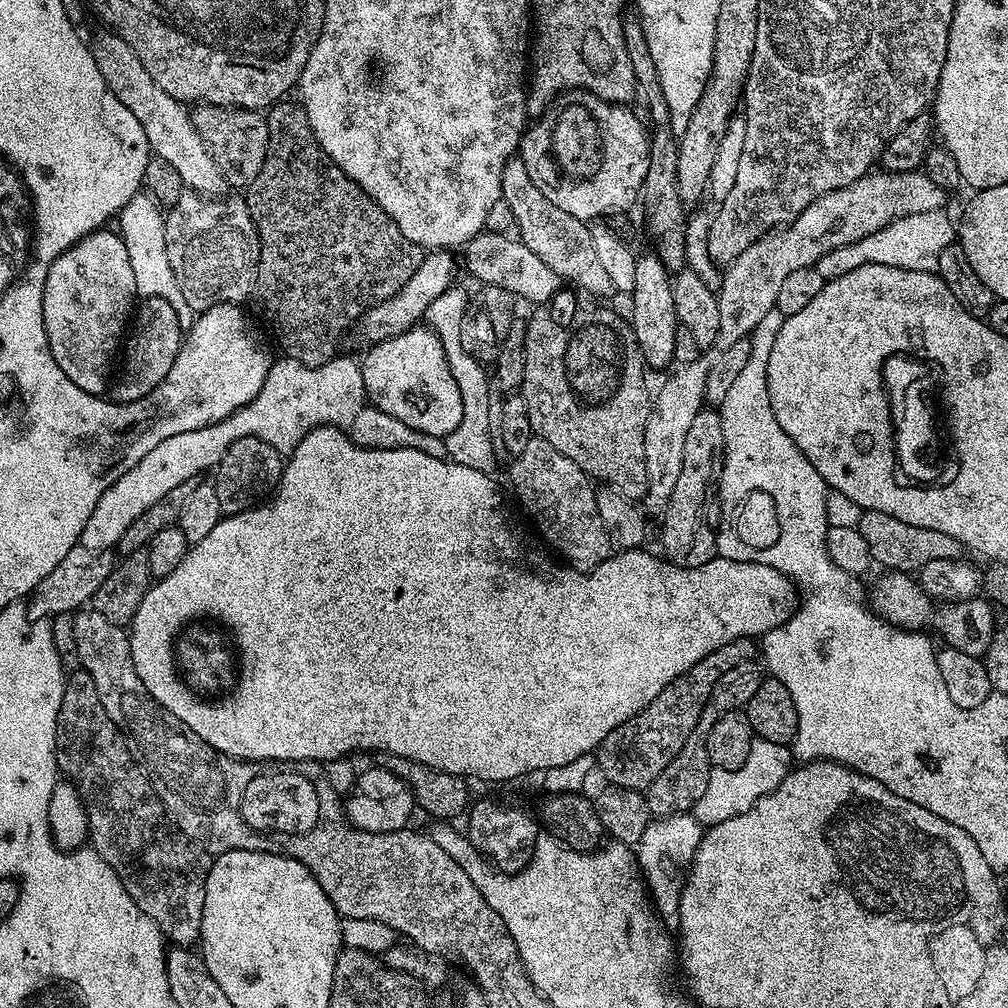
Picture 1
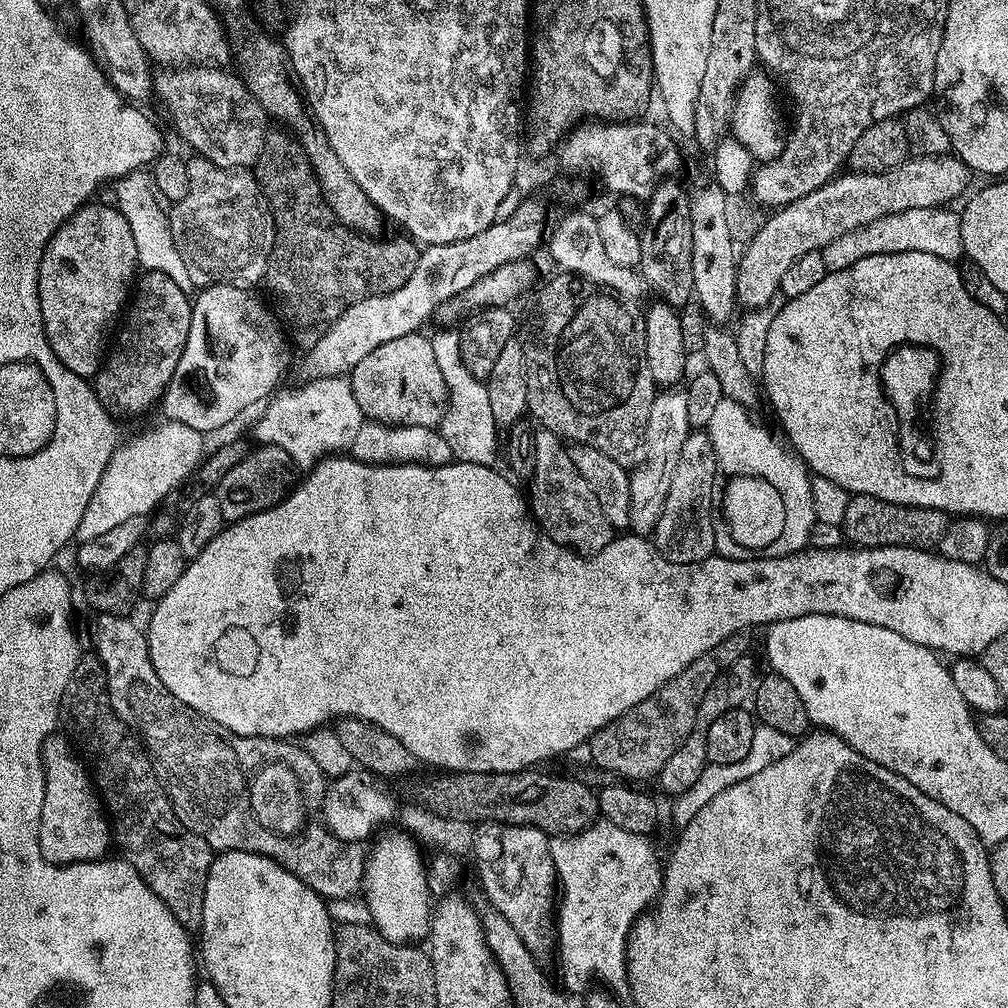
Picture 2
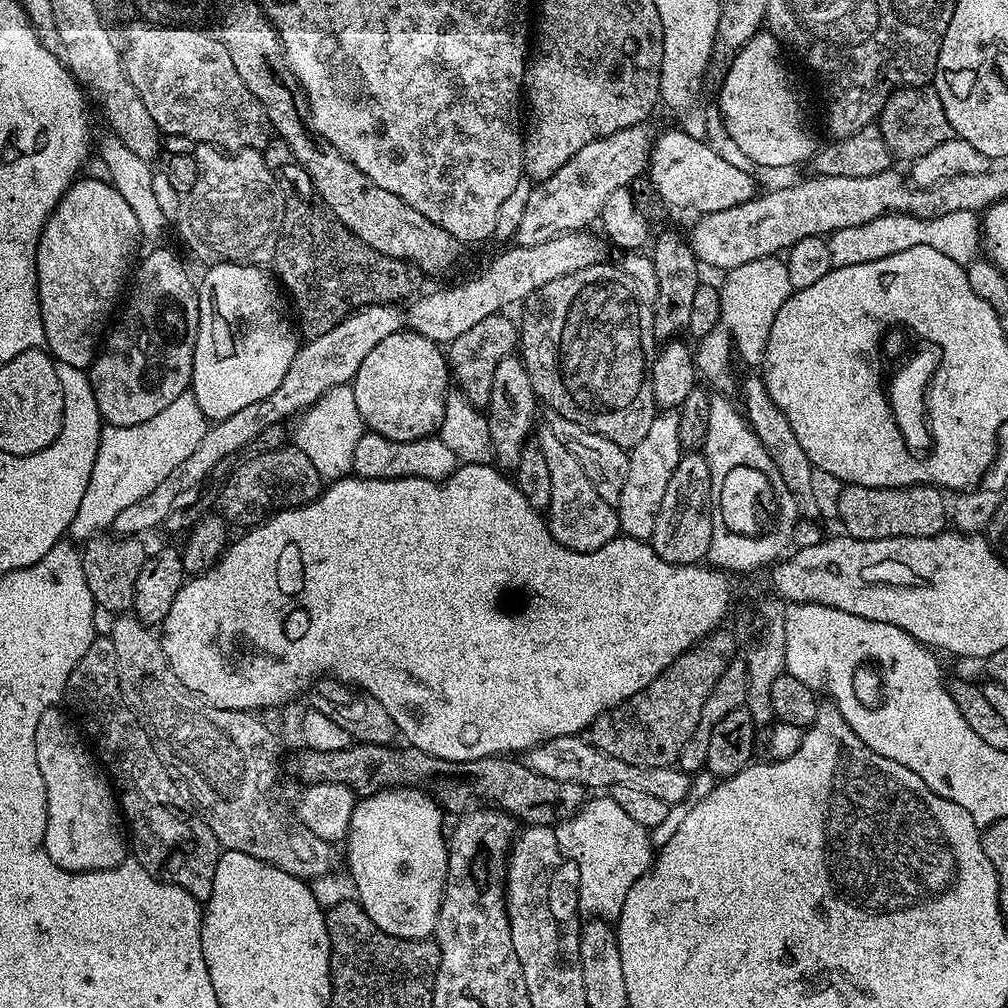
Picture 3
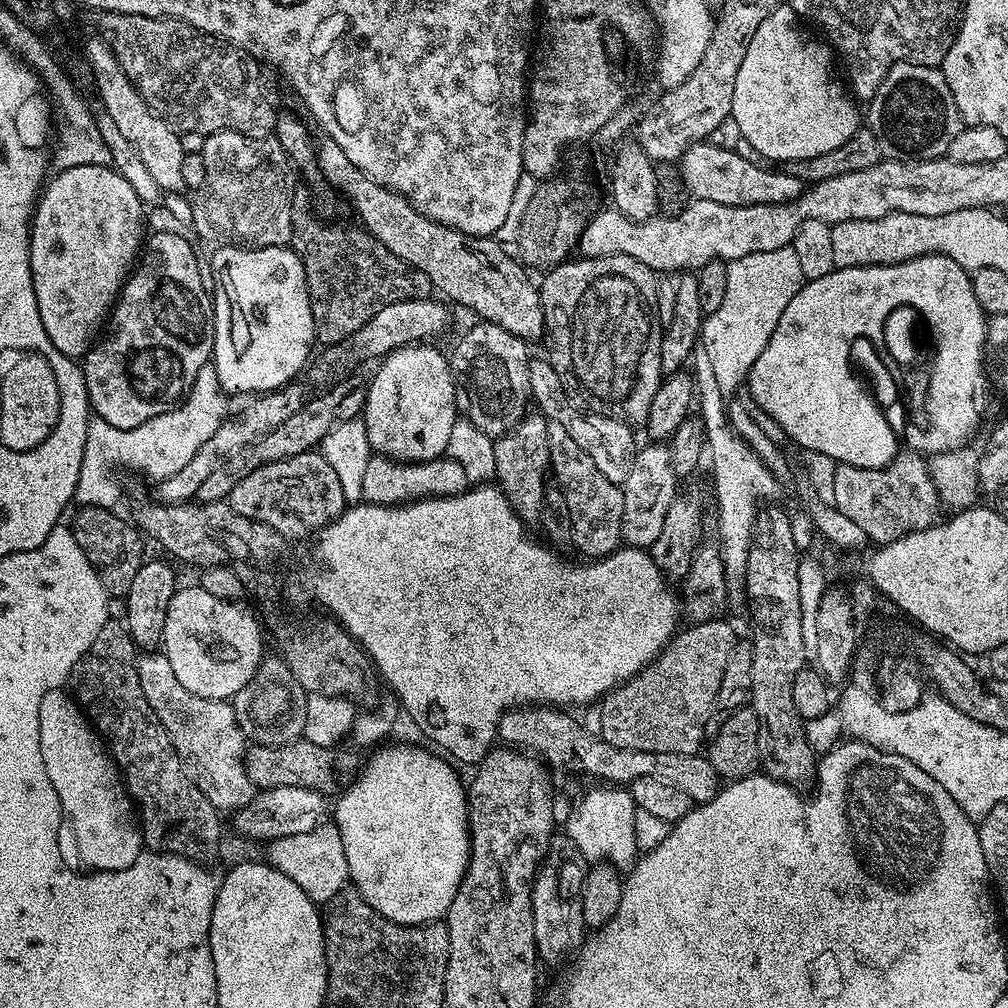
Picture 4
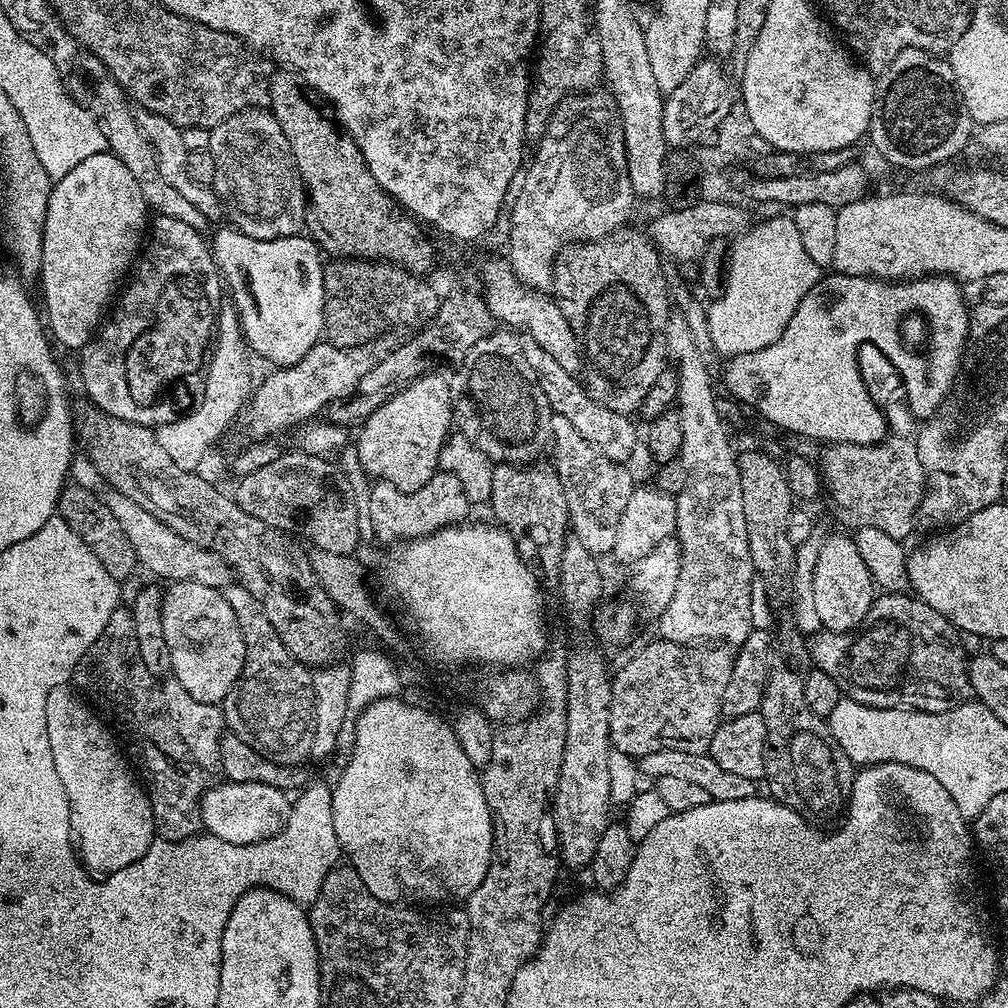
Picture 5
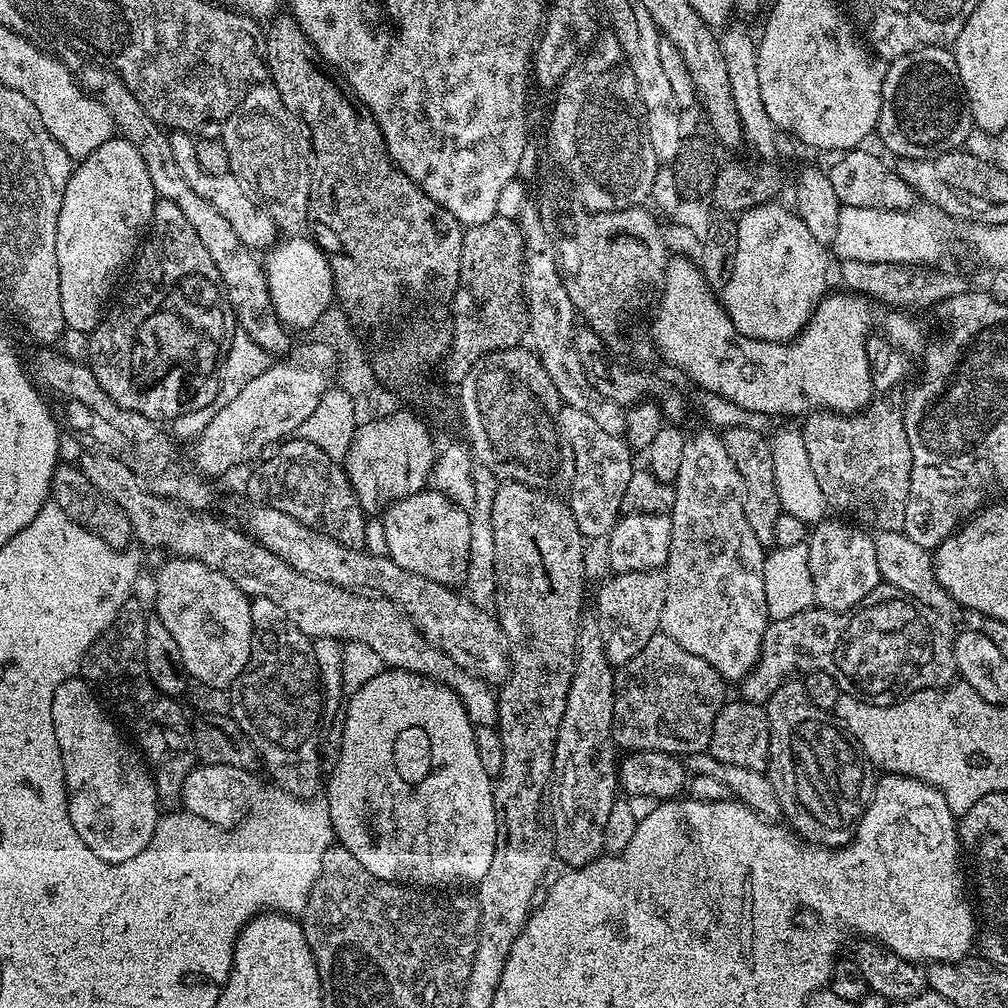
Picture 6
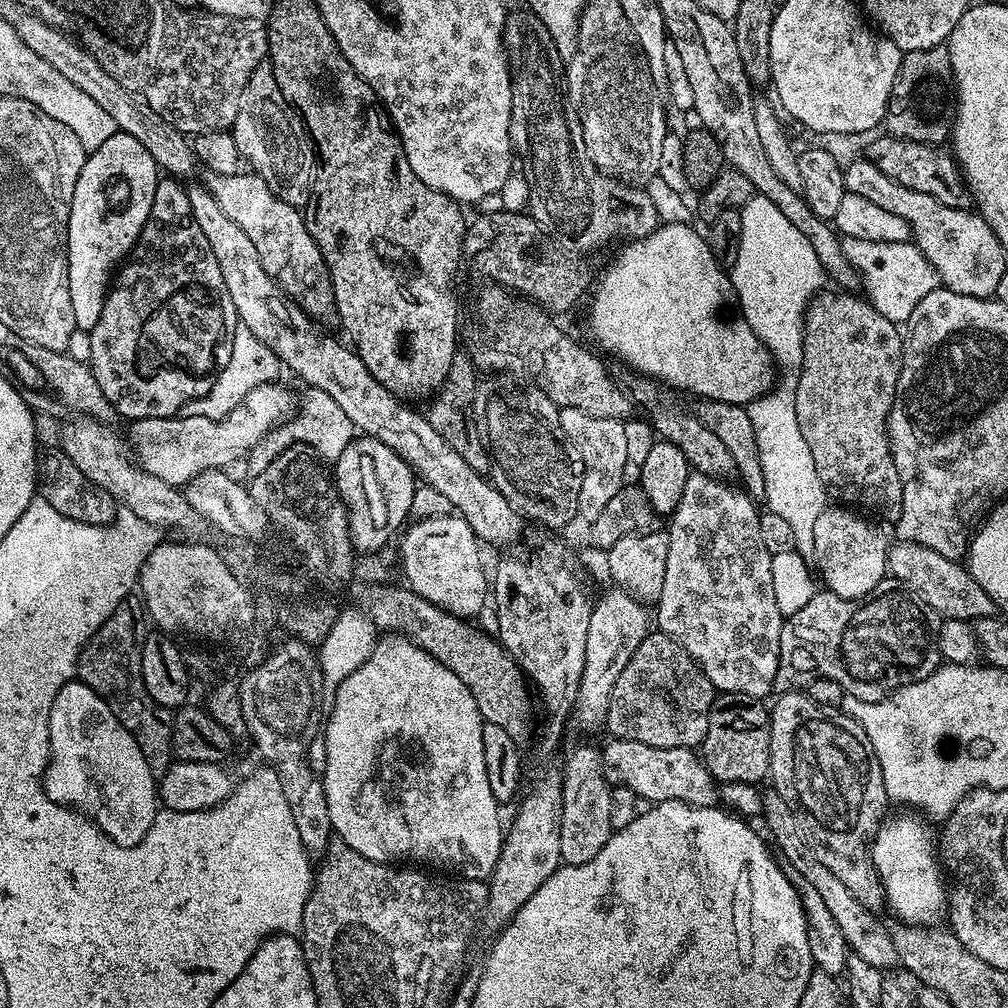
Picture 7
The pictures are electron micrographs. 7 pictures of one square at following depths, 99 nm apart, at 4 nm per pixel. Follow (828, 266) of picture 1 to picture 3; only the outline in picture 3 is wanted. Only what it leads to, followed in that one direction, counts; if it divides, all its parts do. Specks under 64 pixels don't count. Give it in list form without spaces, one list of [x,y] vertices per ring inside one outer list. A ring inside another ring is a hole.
[[[958,210],[934,218],[908,216],[904,212],[889,212],[887,216],[874,218],[874,222],[862,222],[862,226],[846,226],[827,237],[828,249],[835,267],[858,266],[862,262],[874,262],[910,246],[930,246],[954,258],[954,262],[969,265],[982,252],[982,220],[977,213]]]

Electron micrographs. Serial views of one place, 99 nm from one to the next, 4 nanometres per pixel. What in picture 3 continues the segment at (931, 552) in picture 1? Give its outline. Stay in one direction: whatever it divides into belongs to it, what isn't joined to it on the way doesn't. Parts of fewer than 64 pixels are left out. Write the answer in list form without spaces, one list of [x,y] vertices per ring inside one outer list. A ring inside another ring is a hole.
[[[928,482],[913,488],[875,488],[850,484],[841,490],[838,498],[838,520],[844,523],[843,531],[856,540],[882,538],[926,538],[937,536],[950,524],[950,508],[944,504],[945,493]]]

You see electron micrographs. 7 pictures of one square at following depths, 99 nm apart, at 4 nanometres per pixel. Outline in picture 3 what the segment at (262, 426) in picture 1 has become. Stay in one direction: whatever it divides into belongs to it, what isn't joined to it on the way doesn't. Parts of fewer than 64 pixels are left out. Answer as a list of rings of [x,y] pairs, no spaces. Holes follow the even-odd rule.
[[[351,384],[331,388],[325,396],[318,398],[299,413],[295,424],[295,448],[306,454],[310,462],[314,462],[314,470],[318,470],[318,474],[325,481],[343,480],[352,472],[354,450],[357,449],[358,440],[364,436],[366,429],[362,414],[358,414],[358,402],[354,402]],[[191,391],[183,392],[166,406],[166,410],[154,414],[154,418],[146,418],[146,422],[138,422],[138,426],[101,427],[94,470],[90,470],[86,494],[82,494],[82,503],[67,531],[73,541],[84,542],[111,529],[114,518],[118,518],[126,506],[146,498],[158,482],[164,481],[194,454],[194,450],[198,450],[198,442],[202,442],[210,424],[201,401],[199,404],[192,395]]]

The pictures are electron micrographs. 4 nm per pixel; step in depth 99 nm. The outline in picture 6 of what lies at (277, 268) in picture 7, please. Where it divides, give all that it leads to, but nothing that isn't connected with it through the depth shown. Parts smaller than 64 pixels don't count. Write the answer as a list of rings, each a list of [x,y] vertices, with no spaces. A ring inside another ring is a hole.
[[[171,131],[169,133],[171,149],[175,152],[176,163],[184,170],[190,182],[191,189],[212,208],[218,210],[225,218],[226,222],[234,229],[234,234],[238,235],[241,244],[255,252],[262,252],[271,249],[278,240],[276,236],[276,224],[269,211],[263,207],[258,208],[238,187],[240,181],[232,173],[214,175],[208,171],[204,171],[202,166],[198,164],[196,157],[196,140],[193,135],[188,132]]]

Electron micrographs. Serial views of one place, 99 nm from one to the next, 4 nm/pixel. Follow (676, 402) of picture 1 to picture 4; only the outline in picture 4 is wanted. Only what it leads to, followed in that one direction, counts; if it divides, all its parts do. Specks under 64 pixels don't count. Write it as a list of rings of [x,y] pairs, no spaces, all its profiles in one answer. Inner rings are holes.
[[[648,442],[637,451],[636,461],[630,474],[624,479],[624,501],[622,502],[621,541],[630,548],[651,549],[658,538],[670,510],[670,502],[678,495],[678,477],[670,466],[668,445],[664,442]]]

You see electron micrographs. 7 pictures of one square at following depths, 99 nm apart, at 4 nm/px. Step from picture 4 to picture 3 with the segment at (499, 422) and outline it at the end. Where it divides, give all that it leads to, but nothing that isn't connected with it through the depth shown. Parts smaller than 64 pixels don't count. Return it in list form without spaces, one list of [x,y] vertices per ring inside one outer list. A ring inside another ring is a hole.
[[[497,314],[482,318],[472,329],[466,330],[462,338],[451,341],[446,348],[446,359],[450,365],[454,384],[475,408],[487,409],[492,398],[494,372],[502,358],[513,355],[518,348],[518,324],[515,319],[507,320],[507,315]]]

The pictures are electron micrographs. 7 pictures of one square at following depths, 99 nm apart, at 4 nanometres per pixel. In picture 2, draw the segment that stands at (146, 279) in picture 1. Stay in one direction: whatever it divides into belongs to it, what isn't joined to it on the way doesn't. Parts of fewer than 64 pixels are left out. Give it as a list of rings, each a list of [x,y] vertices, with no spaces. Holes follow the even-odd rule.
[[[148,170],[131,172],[120,177],[114,188],[116,188],[115,207],[119,208],[120,213],[130,222],[130,230],[134,233],[134,246],[138,246],[139,267],[149,272],[161,272],[174,278],[174,282],[187,285],[190,269],[172,237],[172,221],[166,208],[164,212],[165,205],[157,192],[153,173]]]

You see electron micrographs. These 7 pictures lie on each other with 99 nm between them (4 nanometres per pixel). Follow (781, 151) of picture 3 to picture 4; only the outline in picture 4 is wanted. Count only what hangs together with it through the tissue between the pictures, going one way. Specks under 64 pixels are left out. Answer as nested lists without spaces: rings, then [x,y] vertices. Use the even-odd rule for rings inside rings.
[[[776,8],[768,18],[763,19],[758,30],[754,31],[734,81],[731,117],[738,124],[739,139],[748,143],[757,152],[757,157],[765,156],[768,160],[781,162],[818,158],[818,154],[838,150],[838,146],[842,146],[842,142],[846,142],[846,138],[854,135],[862,124],[861,109],[860,112],[856,109],[857,101],[849,95],[841,81],[840,85],[832,77],[834,56],[829,45],[819,39],[807,40],[800,27],[801,21],[793,8]]]

